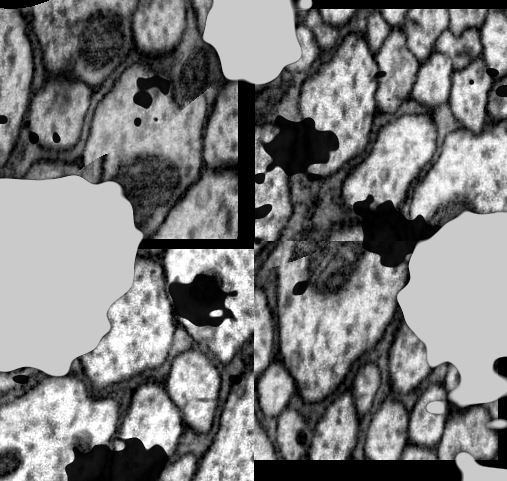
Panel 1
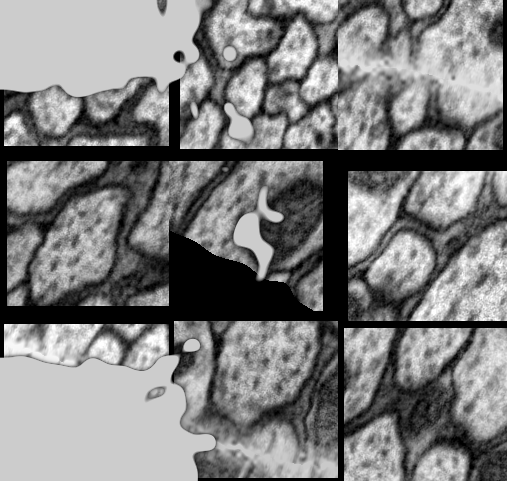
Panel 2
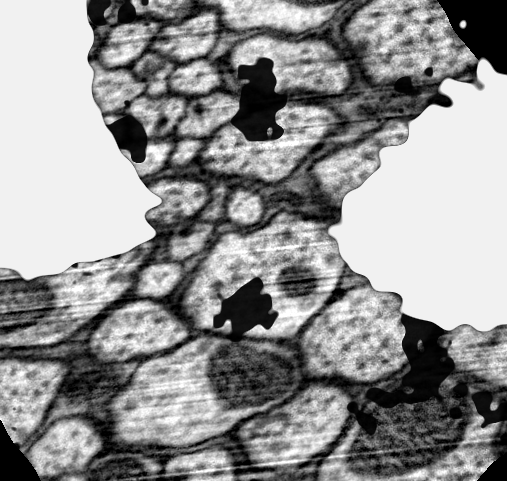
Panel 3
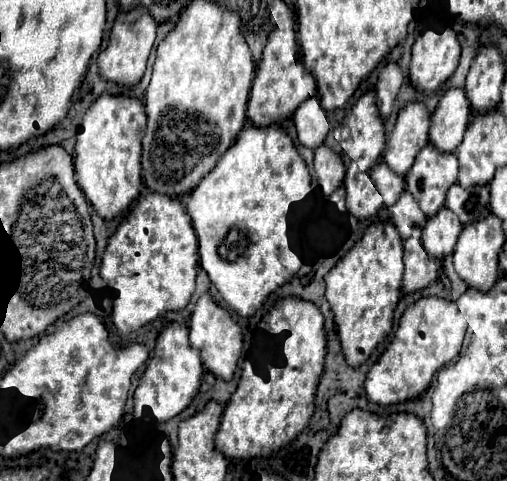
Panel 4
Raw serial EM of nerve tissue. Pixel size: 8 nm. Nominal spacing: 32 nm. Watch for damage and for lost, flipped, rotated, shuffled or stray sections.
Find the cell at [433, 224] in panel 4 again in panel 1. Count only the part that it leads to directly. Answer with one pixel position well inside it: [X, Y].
[432, 87]

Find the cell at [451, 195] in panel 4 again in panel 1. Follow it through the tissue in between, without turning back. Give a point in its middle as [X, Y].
[463, 50]

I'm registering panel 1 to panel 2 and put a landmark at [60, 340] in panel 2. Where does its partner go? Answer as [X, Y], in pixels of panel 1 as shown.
[473, 423]

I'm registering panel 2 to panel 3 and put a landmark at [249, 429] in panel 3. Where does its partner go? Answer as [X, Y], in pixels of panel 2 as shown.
[415, 201]

